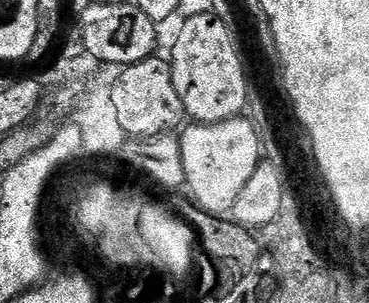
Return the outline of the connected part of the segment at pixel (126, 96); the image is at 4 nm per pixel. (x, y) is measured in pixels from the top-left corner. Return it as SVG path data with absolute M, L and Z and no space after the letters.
M153 55L142 59L142 63L125 65L117 73L120 74L110 86L110 92L118 124L122 131L128 133L129 138L162 137L181 128L180 120L186 117L184 104L174 87L171 64L165 58L163 61L160 55Z

